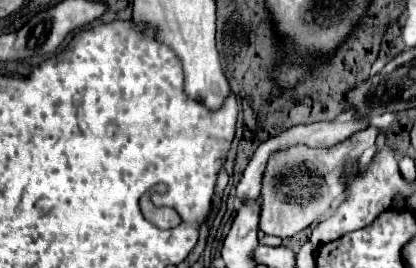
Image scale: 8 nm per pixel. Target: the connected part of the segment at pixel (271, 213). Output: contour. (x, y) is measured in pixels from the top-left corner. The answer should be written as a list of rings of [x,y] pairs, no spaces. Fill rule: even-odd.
[[[366,128],[364,132],[356,132],[356,136],[332,146],[332,148],[308,148],[304,144],[298,146],[290,146],[286,150],[278,150],[270,156],[266,170],[264,170],[264,178],[262,178],[262,212],[260,212],[260,230],[264,234],[272,234],[272,236],[280,236],[280,238],[290,238],[296,236],[298,232],[302,232],[304,228],[308,228],[310,224],[314,224],[322,214],[328,212],[332,200],[344,192],[346,186],[346,170],[348,166],[356,164],[360,160],[360,156],[364,154],[366,148],[372,148],[376,144],[376,136],[378,136],[378,128]]]

